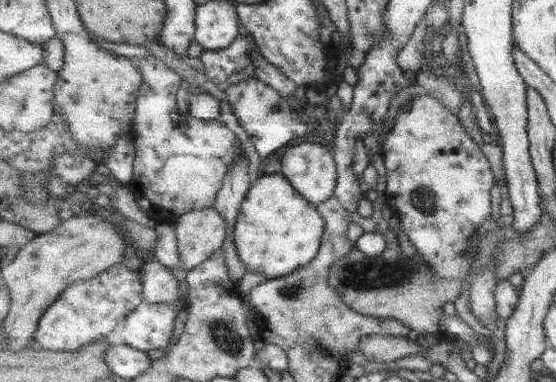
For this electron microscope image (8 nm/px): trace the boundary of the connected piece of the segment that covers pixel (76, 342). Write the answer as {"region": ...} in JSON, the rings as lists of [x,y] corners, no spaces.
{"region":[[[116,264],[103,274],[69,285],[38,322],[35,341],[43,348],[56,351],[74,351],[109,336],[117,322],[144,301],[140,270],[131,271],[125,264]]]}

